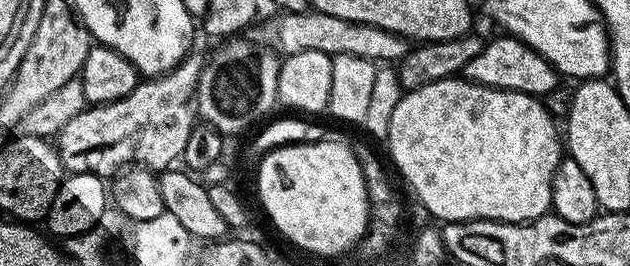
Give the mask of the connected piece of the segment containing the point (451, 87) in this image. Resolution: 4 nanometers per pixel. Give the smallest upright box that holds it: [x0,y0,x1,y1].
[389,76,563,223]

